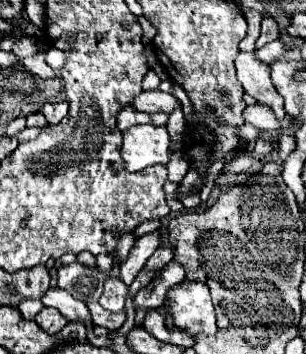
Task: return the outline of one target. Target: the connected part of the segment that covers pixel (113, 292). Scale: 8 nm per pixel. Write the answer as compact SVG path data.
M108 276L106 278L106 284L104 284L104 294L100 296L100 304L106 310L120 312L124 308L126 298L128 298L128 286L122 280Z

